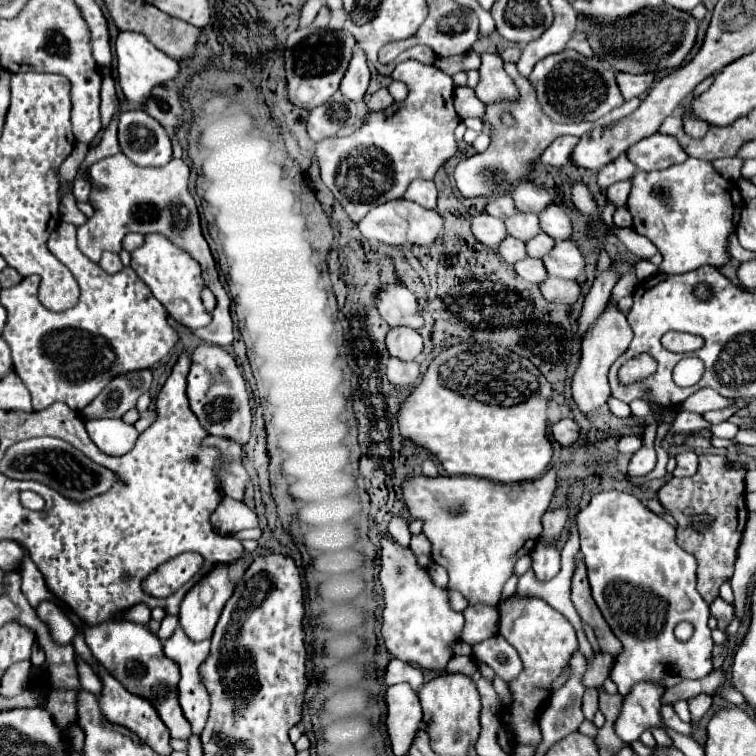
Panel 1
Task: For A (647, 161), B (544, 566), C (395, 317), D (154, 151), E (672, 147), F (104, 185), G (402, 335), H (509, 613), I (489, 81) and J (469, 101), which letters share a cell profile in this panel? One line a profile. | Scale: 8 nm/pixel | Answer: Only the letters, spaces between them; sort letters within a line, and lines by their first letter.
A E
B
C
D
F
G
H
I
J

